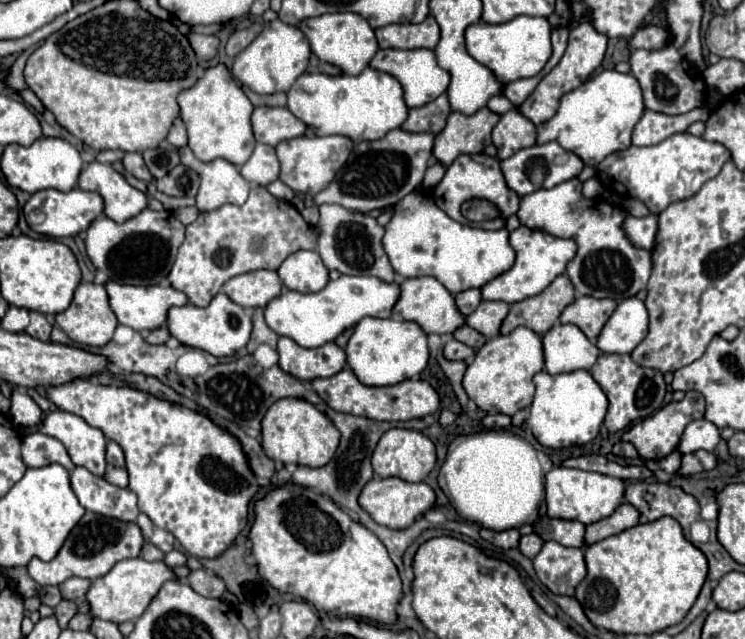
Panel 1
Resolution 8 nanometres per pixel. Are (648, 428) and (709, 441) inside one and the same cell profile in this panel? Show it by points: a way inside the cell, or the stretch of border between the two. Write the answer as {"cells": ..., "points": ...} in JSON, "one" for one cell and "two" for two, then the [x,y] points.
{"cells":"two","points":[[677,449],[685,427],[691,421],[704,418]]}

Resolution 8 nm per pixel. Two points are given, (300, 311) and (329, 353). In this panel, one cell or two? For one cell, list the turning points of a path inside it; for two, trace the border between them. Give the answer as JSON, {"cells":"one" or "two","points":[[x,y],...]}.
{"cells":"two","points":[[280,336],[290,337],[295,343],[307,349],[316,349],[321,345],[325,345],[325,343],[335,342]]}

